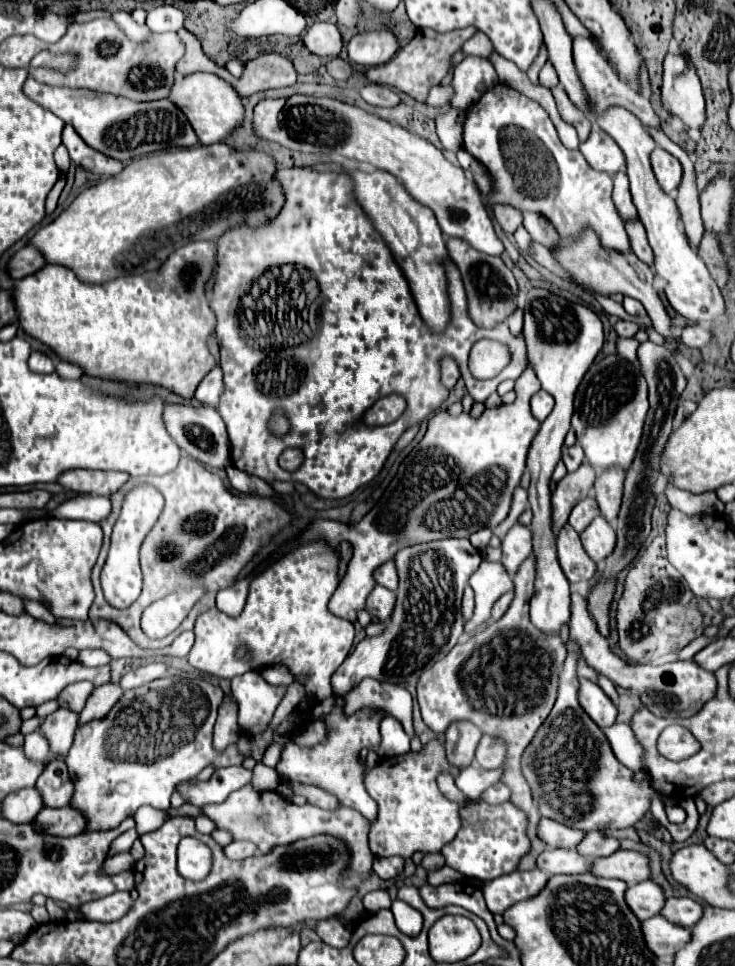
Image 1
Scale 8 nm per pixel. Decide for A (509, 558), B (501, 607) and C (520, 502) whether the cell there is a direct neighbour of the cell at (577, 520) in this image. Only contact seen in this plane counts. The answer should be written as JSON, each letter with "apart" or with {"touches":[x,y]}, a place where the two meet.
{"A":"apart","B":"apart","C":"apart"}

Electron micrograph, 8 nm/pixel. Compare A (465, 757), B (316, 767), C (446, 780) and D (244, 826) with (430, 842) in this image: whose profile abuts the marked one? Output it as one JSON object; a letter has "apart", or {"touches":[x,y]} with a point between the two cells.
{"A":{"touches":[449,760]},"B":{"touches":[367,791]},"C":{"touches":[441,791]},"D":{"touches":[368,842]}}

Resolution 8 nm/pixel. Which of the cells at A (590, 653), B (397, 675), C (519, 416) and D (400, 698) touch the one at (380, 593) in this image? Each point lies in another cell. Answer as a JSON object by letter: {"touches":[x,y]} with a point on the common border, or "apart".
{"A":"apart","B":{"touches":[394,606]},"C":{"touches":[367,595]},"D":"apart"}

